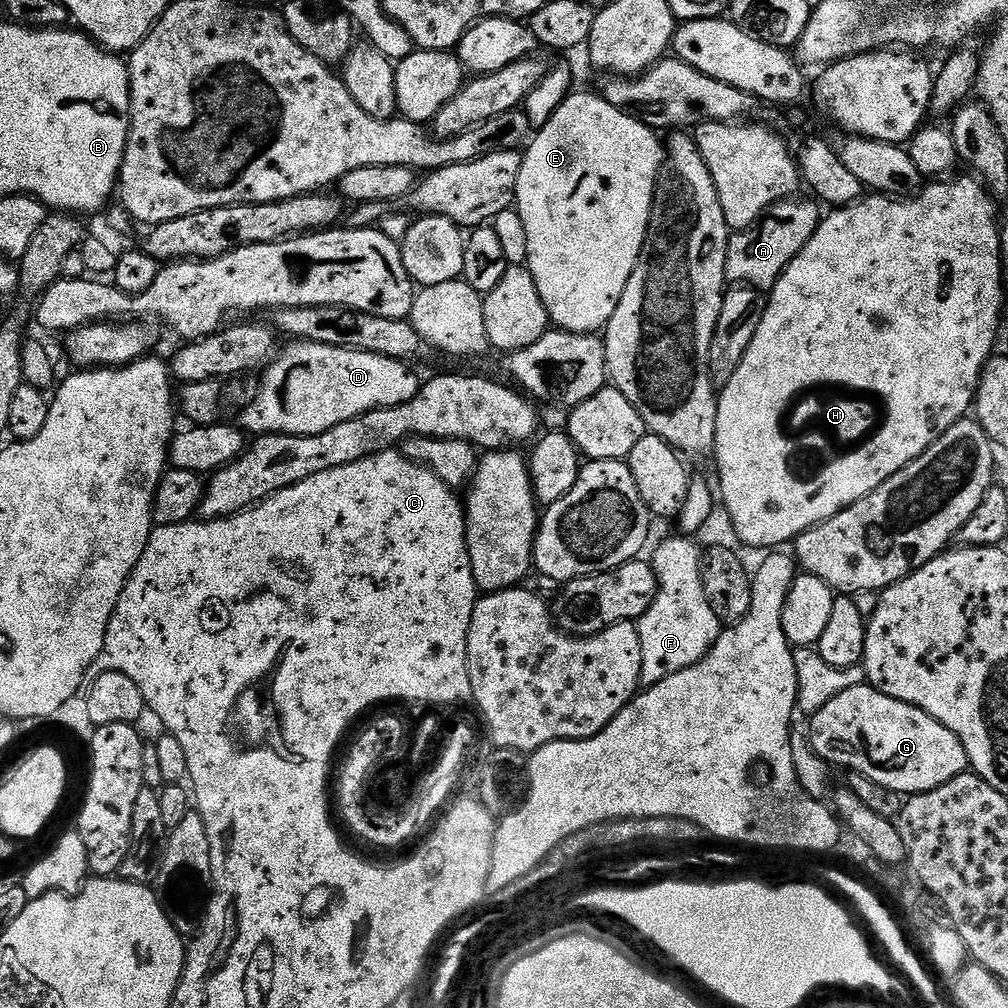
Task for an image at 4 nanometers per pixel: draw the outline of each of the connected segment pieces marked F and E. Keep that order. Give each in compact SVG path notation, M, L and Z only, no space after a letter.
M675 535L676 536L670 537L669 540L662 541L661 544L657 546L656 553L654 553L653 556L650 556L650 563L654 570L654 574L656 575L656 597L650 608L646 610L646 614L640 617L638 621L640 637L642 638L642 674L640 675L640 683L644 686L651 686L658 682L662 682L670 674L681 672L696 664L697 661L703 658L705 652L711 648L713 642L716 641L722 631L720 619L714 614L714 610L710 610L710 602L706 602L706 594L702 590L702 574L700 573L700 558L702 555L701 545L696 545L695 542L692 541L695 539L689 538L687 535Z
M576 92L568 95L550 120L531 137L528 153L523 153L514 207L522 218L522 226L526 226L526 267L538 286L549 321L559 331L596 334L608 327L608 319L640 260L648 223L652 221L656 182L666 151L656 136L659 135L647 124L610 106L603 96Z

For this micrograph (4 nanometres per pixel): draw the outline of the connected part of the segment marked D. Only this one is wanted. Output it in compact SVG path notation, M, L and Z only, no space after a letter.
M309 340L288 342L285 348L283 345L277 351L272 363L259 373L260 385L256 388L256 397L241 410L239 427L253 437L322 434L330 430L330 426L338 426L338 422L350 422L350 418L358 418L375 408L389 408L413 400L418 394L422 380L408 367L405 361L382 354L346 350Z

